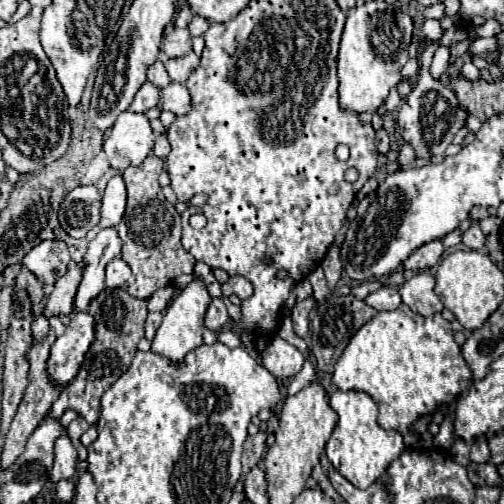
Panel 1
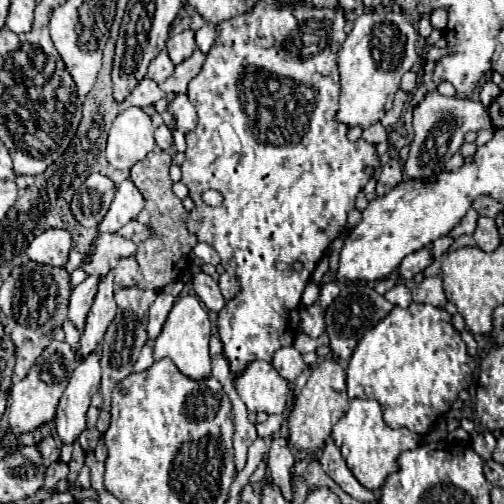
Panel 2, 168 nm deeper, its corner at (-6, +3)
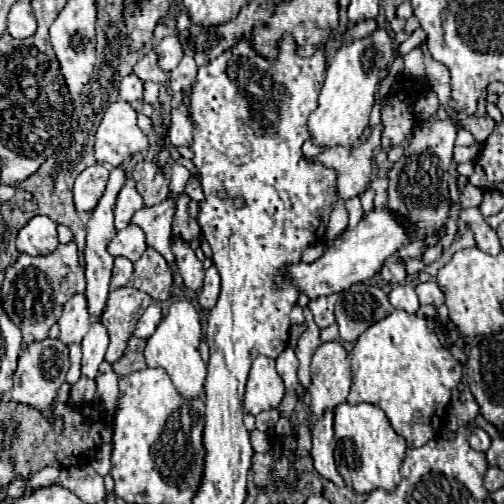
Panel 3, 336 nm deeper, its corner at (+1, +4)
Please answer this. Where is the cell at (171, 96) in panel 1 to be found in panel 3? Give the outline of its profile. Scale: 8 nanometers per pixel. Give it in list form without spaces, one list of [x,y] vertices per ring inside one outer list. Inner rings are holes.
[[[183,108],[171,110],[169,140],[173,146],[191,146],[193,144],[193,126],[187,120],[187,112]]]

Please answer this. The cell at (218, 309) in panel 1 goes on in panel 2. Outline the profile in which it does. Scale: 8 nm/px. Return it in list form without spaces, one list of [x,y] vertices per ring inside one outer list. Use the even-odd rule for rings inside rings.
[[[200,273],[194,277],[194,291],[202,299],[202,303],[214,313],[220,313],[222,307],[226,305],[226,299],[222,297],[218,283],[206,273]]]

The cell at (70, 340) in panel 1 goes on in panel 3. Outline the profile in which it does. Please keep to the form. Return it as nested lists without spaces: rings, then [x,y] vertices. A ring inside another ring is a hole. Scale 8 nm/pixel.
[[[121,166],[113,168],[107,180],[107,188],[103,192],[103,196],[99,198],[97,206],[91,212],[91,218],[87,222],[87,246],[85,246],[85,276],[87,276],[87,302],[89,302],[89,312],[91,316],[99,316],[105,308],[107,302],[107,294],[109,294],[109,280],[111,280],[111,270],[113,270],[113,256],[107,252],[107,244],[113,240],[115,236],[115,226],[113,226],[113,208],[115,208],[115,200],[119,190],[125,184],[125,170]]]

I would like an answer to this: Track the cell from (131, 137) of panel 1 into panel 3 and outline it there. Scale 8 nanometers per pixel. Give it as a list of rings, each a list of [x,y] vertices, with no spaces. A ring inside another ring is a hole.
[[[123,100],[107,108],[95,134],[95,158],[99,164],[113,168],[125,164],[137,152],[147,148],[147,136],[137,126],[137,112]]]

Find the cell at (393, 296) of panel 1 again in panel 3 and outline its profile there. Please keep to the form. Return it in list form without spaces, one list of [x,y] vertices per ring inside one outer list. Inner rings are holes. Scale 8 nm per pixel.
[[[399,284],[391,290],[389,294],[389,300],[391,304],[397,308],[397,310],[405,310],[409,314],[415,314],[417,308],[419,308],[419,300],[417,300],[417,294],[413,290],[413,286],[407,286],[407,284]]]

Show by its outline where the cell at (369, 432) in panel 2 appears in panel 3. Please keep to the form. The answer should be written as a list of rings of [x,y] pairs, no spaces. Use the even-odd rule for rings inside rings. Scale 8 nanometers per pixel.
[[[339,404],[335,408],[335,464],[337,464],[337,470],[339,474],[343,476],[345,484],[353,488],[355,494],[369,494],[377,488],[383,488],[387,492],[393,492],[397,488],[397,484],[401,482],[401,474],[399,474],[399,468],[401,468],[401,462],[405,458],[405,450],[407,450],[407,444],[405,444],[405,438],[401,438],[393,426],[389,424],[385,412],[379,408],[379,406],[373,406],[373,404],[357,404],[357,406],[351,406],[351,404]]]

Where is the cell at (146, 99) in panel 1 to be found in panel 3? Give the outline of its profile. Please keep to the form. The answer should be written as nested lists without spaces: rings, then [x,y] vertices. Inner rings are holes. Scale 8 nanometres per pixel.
[[[129,74],[121,80],[121,86],[119,86],[119,96],[121,100],[125,102],[135,102],[135,100],[141,100],[143,98],[143,82],[135,76],[135,74]]]

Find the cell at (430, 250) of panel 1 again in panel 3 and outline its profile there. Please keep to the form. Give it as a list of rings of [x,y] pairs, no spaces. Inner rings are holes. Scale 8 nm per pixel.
[[[391,256],[385,264],[383,264],[383,268],[381,268],[381,278],[385,280],[385,282],[389,282],[389,284],[401,284],[401,282],[405,282],[405,278],[407,278],[407,274],[405,274],[405,264],[403,262],[397,262],[397,256]]]

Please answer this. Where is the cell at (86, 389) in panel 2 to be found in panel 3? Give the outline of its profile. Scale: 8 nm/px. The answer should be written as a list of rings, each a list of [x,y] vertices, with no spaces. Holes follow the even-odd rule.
[[[95,320],[89,328],[89,332],[83,338],[83,360],[81,360],[81,374],[83,376],[97,376],[99,372],[99,364],[105,358],[105,350],[109,346],[109,334],[107,328]]]

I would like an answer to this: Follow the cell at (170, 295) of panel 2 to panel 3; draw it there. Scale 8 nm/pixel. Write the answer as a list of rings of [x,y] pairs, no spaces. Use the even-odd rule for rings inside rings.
[[[153,302],[153,304],[143,312],[143,316],[139,318],[133,336],[137,336],[137,338],[145,338],[145,340],[147,340],[147,338],[155,332],[159,320],[161,320],[161,308]]]

